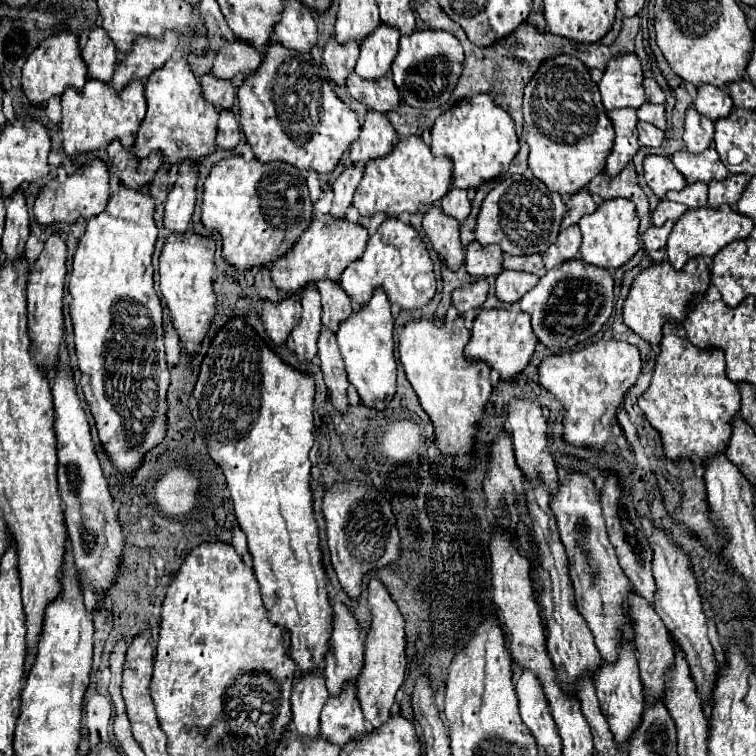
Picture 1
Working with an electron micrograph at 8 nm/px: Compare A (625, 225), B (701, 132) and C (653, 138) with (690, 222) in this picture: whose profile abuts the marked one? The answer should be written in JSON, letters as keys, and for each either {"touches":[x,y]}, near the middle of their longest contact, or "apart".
{"A":"apart","B":"apart","C":"apart"}

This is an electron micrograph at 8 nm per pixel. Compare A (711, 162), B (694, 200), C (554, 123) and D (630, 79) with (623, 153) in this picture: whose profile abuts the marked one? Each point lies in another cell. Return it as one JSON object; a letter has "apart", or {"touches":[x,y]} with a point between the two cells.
{"A":"apart","B":"apart","C":{"touches":[613,139]},"D":{"touches":[623,107]}}

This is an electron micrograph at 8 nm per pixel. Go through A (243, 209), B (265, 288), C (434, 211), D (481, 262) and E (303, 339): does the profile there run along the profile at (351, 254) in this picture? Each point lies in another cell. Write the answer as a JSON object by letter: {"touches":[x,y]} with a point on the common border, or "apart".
{"A":{"touches":[295,241]},"B":{"touches":[274,282]},"C":"apart","D":"apart","E":{"touches":[305,285]}}

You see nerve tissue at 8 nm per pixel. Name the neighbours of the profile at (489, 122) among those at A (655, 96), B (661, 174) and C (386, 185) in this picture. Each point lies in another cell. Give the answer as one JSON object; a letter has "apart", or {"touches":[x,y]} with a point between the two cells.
{"A":"apart","B":"apart","C":{"touches":[449,160]}}

